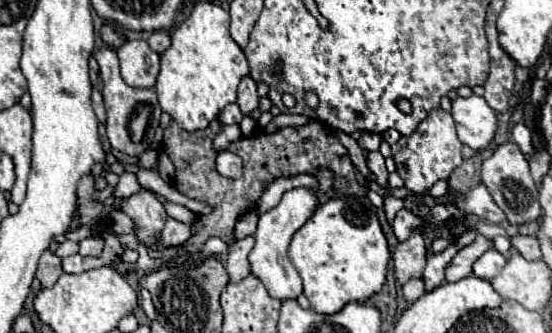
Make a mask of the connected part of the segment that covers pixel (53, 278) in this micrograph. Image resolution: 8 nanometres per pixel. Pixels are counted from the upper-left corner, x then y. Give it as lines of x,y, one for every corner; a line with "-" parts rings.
45,250
43,256
39,258
35,278
37,278
45,288
51,288
51,286
57,282
59,276
61,276
61,260
59,260
53,252

